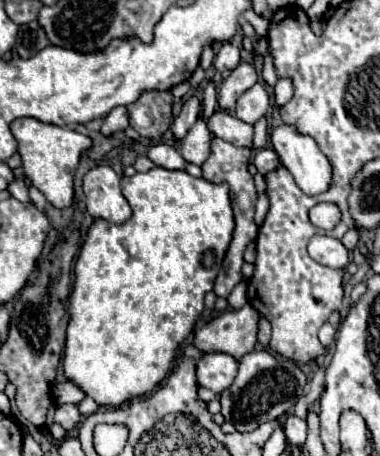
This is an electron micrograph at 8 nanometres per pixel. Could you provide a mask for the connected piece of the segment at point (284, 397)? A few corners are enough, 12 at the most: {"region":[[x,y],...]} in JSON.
{"region":[[268,349],[240,359],[220,393],[236,431],[298,401],[306,375]]}

